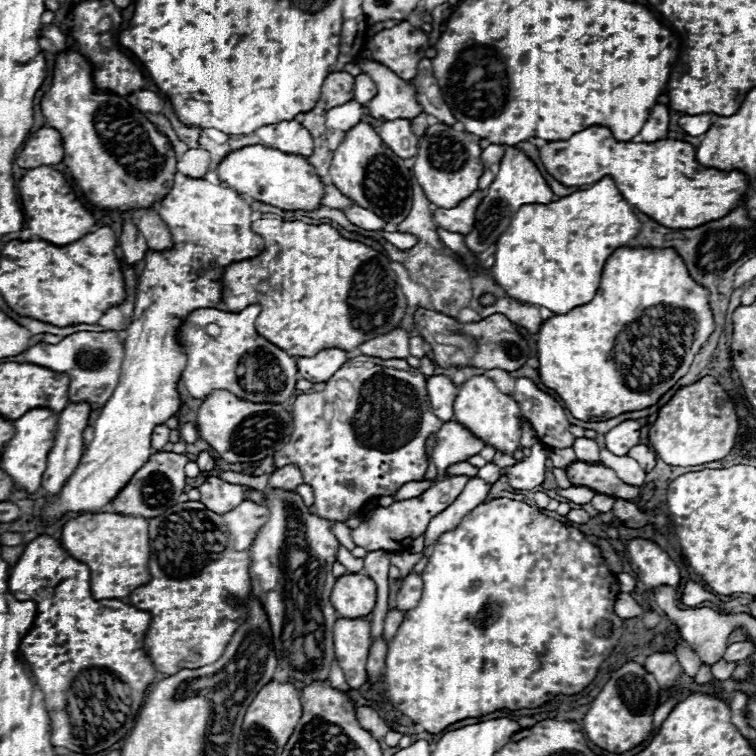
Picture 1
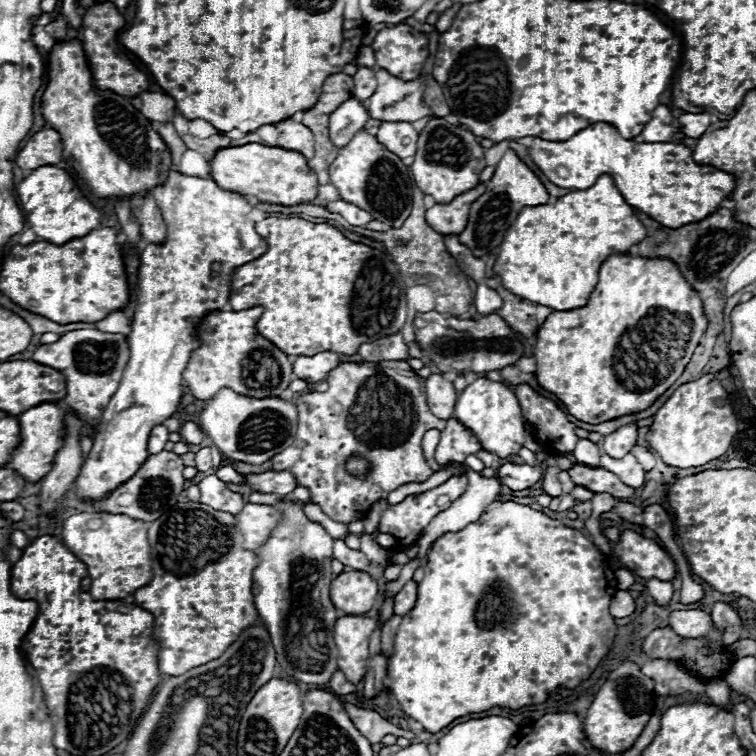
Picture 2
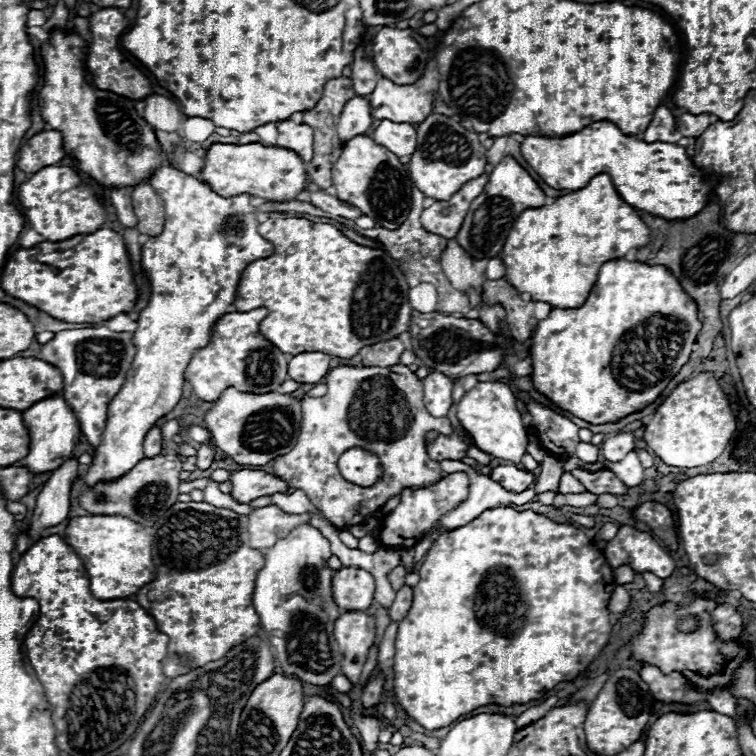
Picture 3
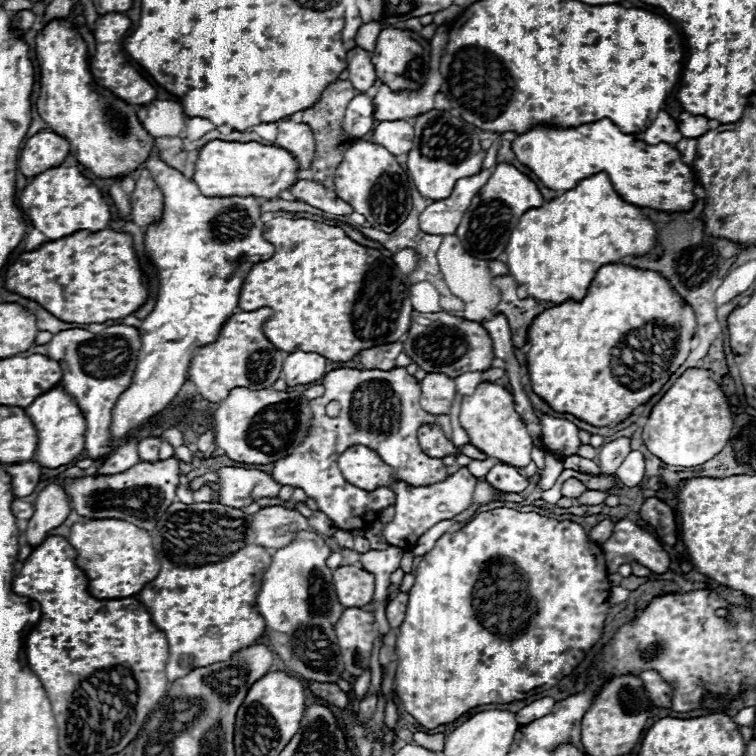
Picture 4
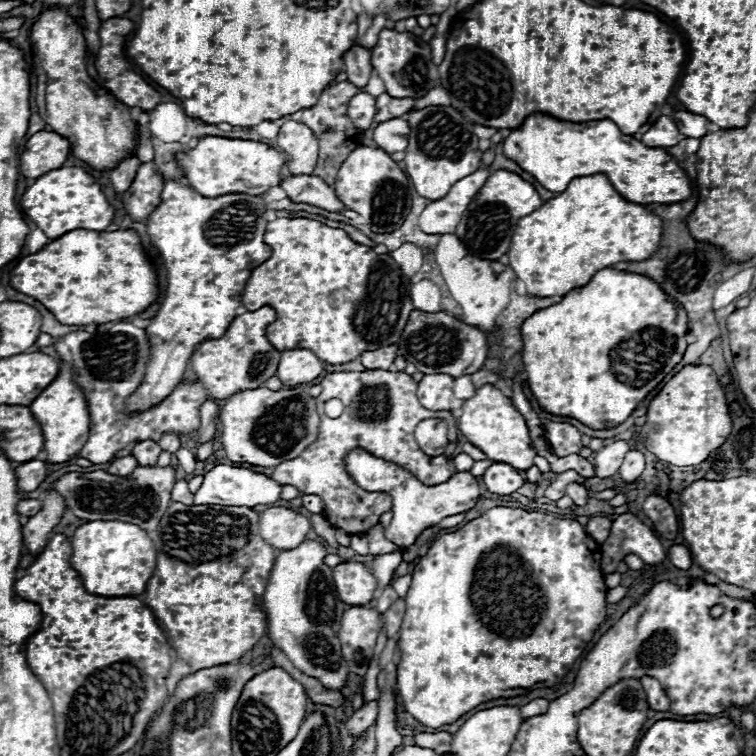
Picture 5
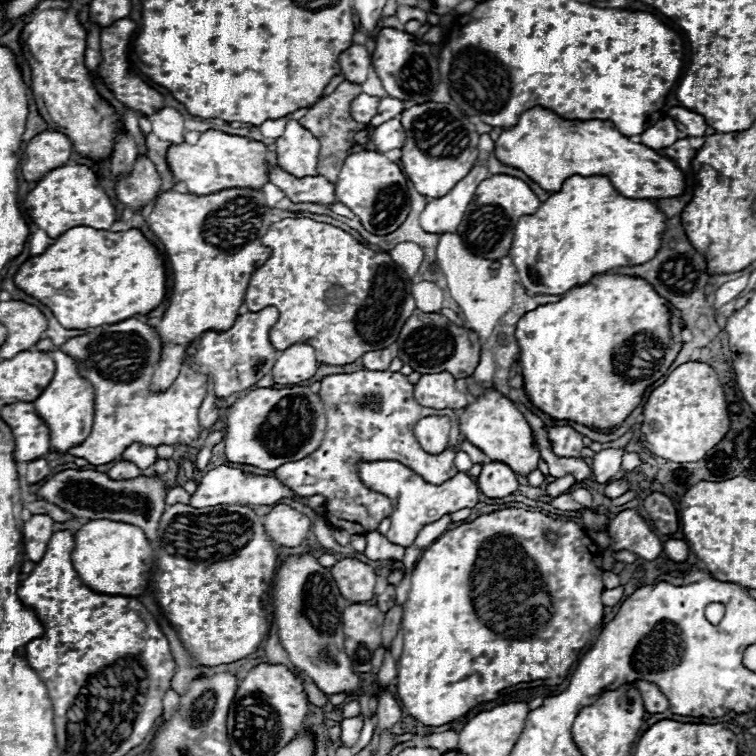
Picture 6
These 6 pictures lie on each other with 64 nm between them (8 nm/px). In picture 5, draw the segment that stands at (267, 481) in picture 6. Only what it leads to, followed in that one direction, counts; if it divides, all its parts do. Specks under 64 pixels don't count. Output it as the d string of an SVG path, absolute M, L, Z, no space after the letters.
M220 464L206 472L206 478L198 492L194 492L194 504L222 504L222 506L260 506L260 504L274 504L280 498L282 486L274 482L266 474L252 472L248 468L236 468Z

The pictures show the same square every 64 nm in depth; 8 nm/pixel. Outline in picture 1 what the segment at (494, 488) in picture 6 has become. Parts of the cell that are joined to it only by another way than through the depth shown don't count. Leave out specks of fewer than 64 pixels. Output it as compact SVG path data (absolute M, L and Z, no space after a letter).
M540 442L532 446L532 454L512 466L506 476L510 480L510 486L516 490L532 490L546 480L546 456L548 448L542 446Z

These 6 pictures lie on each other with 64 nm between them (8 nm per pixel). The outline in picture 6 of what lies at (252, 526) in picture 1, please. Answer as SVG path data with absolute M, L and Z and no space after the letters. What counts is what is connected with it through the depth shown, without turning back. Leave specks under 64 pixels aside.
M278 504L264 516L264 530L274 544L296 548L310 530L310 518L286 504Z

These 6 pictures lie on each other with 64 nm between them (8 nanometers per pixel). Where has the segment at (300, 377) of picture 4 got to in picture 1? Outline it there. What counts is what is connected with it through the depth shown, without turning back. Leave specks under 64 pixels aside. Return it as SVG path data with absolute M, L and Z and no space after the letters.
M324 348L316 356L298 358L298 374L310 382L326 382L334 376L334 372L346 364L348 352L340 348Z

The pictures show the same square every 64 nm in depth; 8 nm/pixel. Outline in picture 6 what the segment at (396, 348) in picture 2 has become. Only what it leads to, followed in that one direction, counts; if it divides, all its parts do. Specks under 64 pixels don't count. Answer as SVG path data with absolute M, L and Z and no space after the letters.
M390 348L366 352L366 354L362 356L362 366L364 366L366 370L388 370L390 362L392 362L392 352L390 352Z

